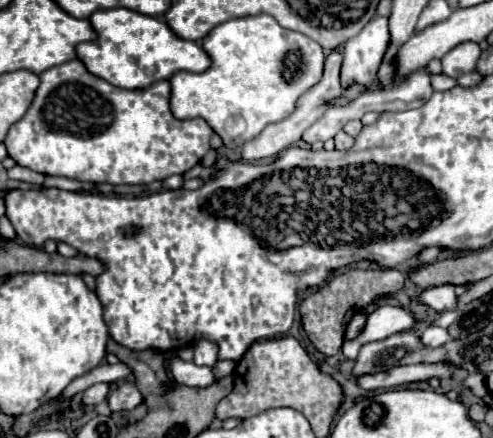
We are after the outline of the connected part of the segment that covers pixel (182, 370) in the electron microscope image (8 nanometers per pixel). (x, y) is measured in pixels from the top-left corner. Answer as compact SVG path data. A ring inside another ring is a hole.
M175 353L173 355L165 355L165 359L169 359L171 373L173 373L173 377L175 377L175 381L179 385L199 387L201 389L201 387L209 387L211 383L215 383L215 377L213 377L211 367L199 367L195 363L183 361Z

